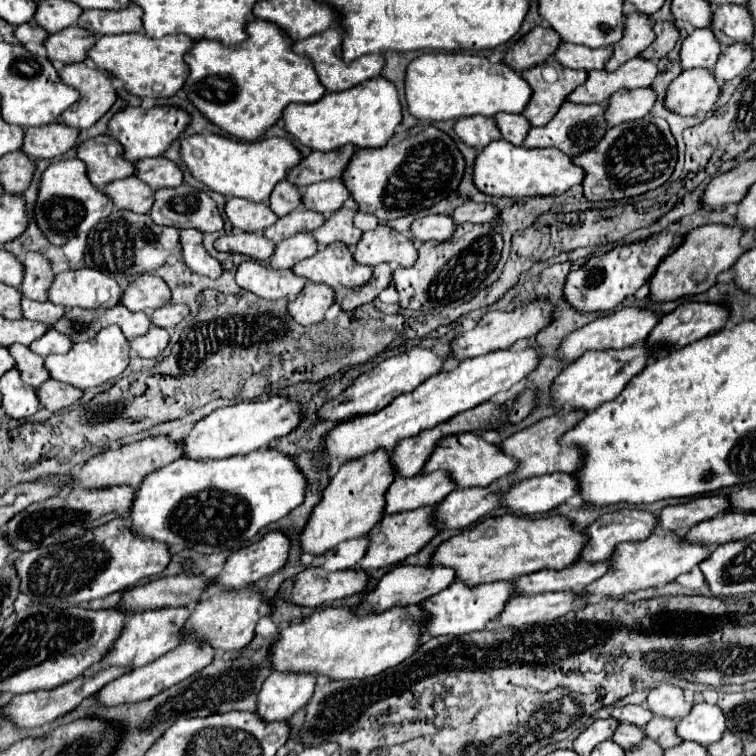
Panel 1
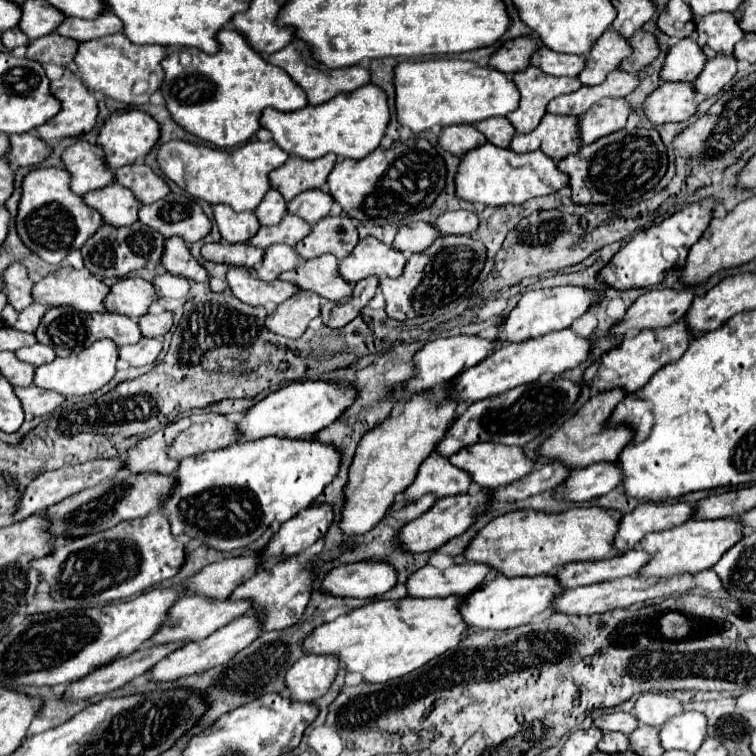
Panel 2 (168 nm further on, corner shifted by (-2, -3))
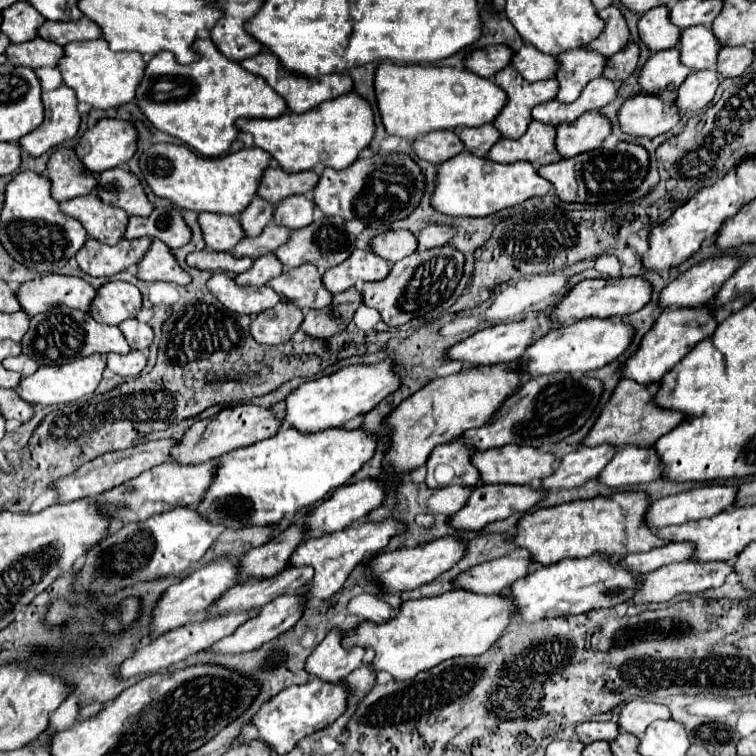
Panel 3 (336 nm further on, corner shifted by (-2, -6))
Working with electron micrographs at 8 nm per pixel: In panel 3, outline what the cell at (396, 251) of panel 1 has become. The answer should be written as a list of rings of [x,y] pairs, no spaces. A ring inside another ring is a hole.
[[[354,250],[348,262],[342,262],[340,266],[326,270],[322,274],[322,282],[326,290],[330,290],[332,294],[338,294],[360,282],[384,280],[388,276],[388,270],[390,270],[388,262],[382,260],[380,256],[368,250]]]

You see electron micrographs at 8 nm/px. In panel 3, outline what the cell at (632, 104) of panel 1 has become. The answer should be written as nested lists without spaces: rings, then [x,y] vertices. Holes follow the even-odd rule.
[[[588,112],[576,118],[576,122],[566,122],[556,126],[556,150],[562,158],[572,158],[600,146],[600,142],[610,134],[610,122],[598,114]]]

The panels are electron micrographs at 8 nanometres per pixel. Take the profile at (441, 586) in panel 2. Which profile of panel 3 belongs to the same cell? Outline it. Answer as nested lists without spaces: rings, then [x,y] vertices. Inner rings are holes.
[[[502,556],[462,572],[456,580],[456,588],[476,594],[502,594],[508,592],[516,580],[526,576],[530,572],[530,566],[532,558]]]

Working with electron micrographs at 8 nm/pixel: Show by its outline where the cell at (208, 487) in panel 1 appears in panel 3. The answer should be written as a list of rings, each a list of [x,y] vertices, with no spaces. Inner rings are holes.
[[[282,428],[276,436],[268,440],[260,440],[252,446],[238,448],[232,450],[230,454],[224,454],[218,462],[218,474],[214,478],[214,484],[206,490],[196,510],[212,524],[216,522],[228,528],[276,524],[284,514],[298,512],[300,508],[308,508],[314,502],[322,500],[330,490],[344,486],[374,456],[376,444],[378,444],[378,436],[364,428],[356,428],[356,430],[328,428],[316,434],[300,434],[298,430]]]

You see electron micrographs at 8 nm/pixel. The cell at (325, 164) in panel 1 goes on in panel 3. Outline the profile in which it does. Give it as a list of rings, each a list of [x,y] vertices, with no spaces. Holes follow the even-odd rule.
[[[268,168],[260,180],[260,188],[256,194],[276,206],[286,196],[312,192],[316,182],[318,174],[312,170],[300,174],[284,174],[280,168]]]

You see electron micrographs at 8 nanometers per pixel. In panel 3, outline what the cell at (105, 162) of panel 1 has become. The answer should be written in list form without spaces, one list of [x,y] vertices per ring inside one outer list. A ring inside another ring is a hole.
[[[58,148],[48,164],[48,180],[50,180],[50,194],[54,200],[64,202],[76,196],[86,196],[96,186],[96,176],[90,174],[78,160],[72,156],[72,150]]]

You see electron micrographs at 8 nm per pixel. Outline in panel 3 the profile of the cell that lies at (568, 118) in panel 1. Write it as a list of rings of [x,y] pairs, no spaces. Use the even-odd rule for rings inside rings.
[[[532,122],[522,138],[518,140],[500,138],[500,142],[496,142],[496,146],[492,146],[492,150],[486,154],[486,158],[500,164],[526,160],[534,168],[550,162],[558,162],[562,156],[556,152],[554,136],[556,136],[556,128],[542,122]]]

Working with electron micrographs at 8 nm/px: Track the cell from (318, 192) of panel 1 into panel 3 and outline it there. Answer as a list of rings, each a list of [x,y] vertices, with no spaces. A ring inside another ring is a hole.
[[[296,194],[296,196],[284,198],[276,206],[272,220],[278,226],[286,226],[290,230],[296,230],[300,226],[308,226],[312,222],[312,214],[314,214],[314,202],[310,202],[308,196]]]

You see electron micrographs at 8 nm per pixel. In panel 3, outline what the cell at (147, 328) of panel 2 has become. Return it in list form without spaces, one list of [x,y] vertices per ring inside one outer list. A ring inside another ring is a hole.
[[[136,318],[124,320],[118,328],[122,330],[122,334],[128,340],[128,344],[130,344],[132,350],[144,352],[152,344],[152,338],[154,338],[152,328],[148,324],[144,324],[144,322],[138,322]]]

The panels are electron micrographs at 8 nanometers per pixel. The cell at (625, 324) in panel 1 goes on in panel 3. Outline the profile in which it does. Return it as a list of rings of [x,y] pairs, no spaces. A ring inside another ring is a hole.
[[[716,256],[698,262],[662,290],[660,306],[664,308],[704,306],[718,294],[722,284],[736,272],[738,264],[740,258],[736,256]]]

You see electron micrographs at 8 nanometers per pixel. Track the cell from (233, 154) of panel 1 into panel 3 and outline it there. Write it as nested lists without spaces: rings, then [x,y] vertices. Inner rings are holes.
[[[154,144],[140,156],[140,172],[148,188],[178,208],[238,216],[256,196],[270,156],[260,148],[242,148],[218,158],[204,158],[182,144]]]

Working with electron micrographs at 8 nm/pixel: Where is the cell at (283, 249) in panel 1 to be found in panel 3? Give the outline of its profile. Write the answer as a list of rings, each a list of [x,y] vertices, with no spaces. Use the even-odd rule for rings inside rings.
[[[264,254],[262,258],[256,258],[252,268],[238,274],[234,278],[236,284],[240,286],[264,286],[268,280],[276,278],[282,274],[282,264],[274,254]]]

